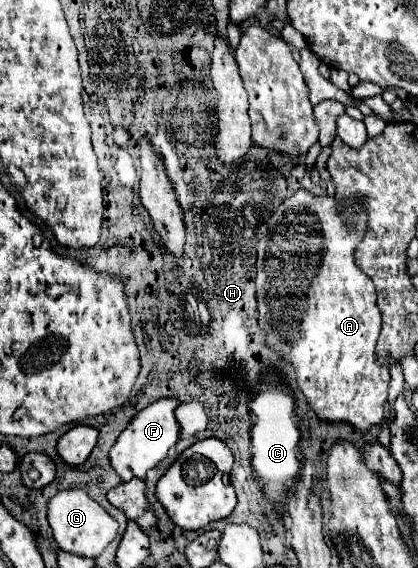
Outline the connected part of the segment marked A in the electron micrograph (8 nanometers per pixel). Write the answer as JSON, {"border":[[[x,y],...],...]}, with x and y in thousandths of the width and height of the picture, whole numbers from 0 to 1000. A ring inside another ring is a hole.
{"border":[[[711,335],[696,349],[687,349],[639,387],[639,415],[624,419],[615,426],[615,486],[610,486],[610,507],[615,507],[615,546],[620,546],[620,577],[639,588],[634,606],[644,613],[653,613],[663,620],[663,627],[682,637],[691,637],[706,648],[706,662],[711,662],[711,680],[725,690],[725,697],[734,701],[739,718],[754,725],[754,732],[768,743],[830,743],[840,746],[849,757],[873,761],[888,750],[902,750],[921,739],[921,708],[926,708],[926,673],[931,673],[931,651],[921,644],[902,641],[902,623],[897,623],[897,606],[907,595],[907,581],[911,581],[911,560],[907,560],[907,542],[897,535],[897,511],[892,511],[892,496],[883,496],[883,486],[873,486],[864,479],[864,472],[844,461],[844,440],[854,437],[854,426],[868,419],[873,408],[873,373],[854,363],[840,366],[830,363],[821,377],[801,373],[801,349],[787,345],[749,345],[730,335]],[[821,380],[835,380],[844,387],[844,398],[825,398],[821,394]]]}

